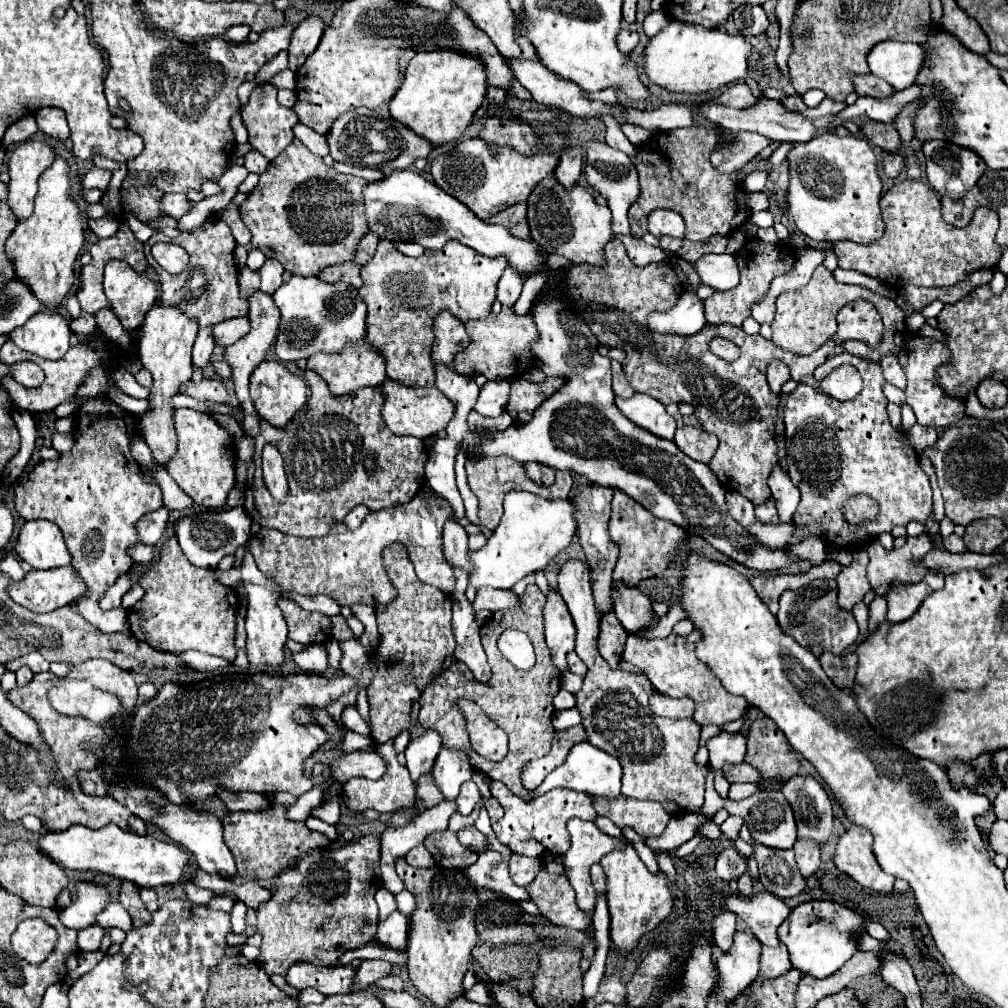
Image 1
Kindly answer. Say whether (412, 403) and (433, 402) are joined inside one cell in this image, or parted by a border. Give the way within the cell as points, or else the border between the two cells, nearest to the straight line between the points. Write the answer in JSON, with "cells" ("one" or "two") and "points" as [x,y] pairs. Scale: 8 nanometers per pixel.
{"cells":"one","points":[[423,403]]}

